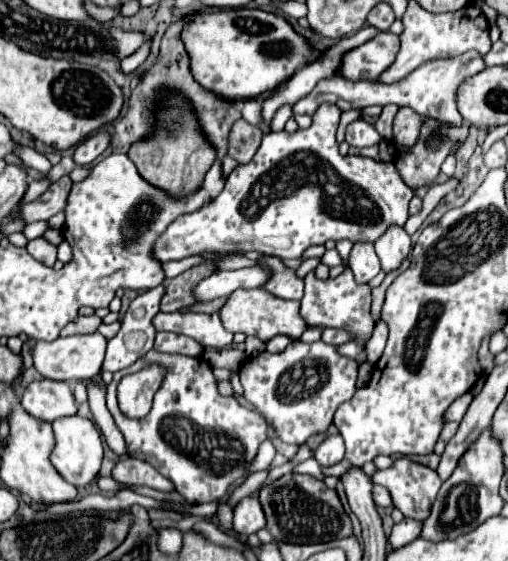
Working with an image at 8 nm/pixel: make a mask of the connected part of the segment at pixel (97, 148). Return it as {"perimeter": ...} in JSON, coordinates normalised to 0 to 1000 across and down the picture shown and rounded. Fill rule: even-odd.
{"perimeter":[[[207,234],[179,241],[175,248],[167,248],[163,255],[152,258],[148,276],[144,276],[148,291],[152,294],[179,294],[215,262],[215,255],[219,255],[219,241]]]}

